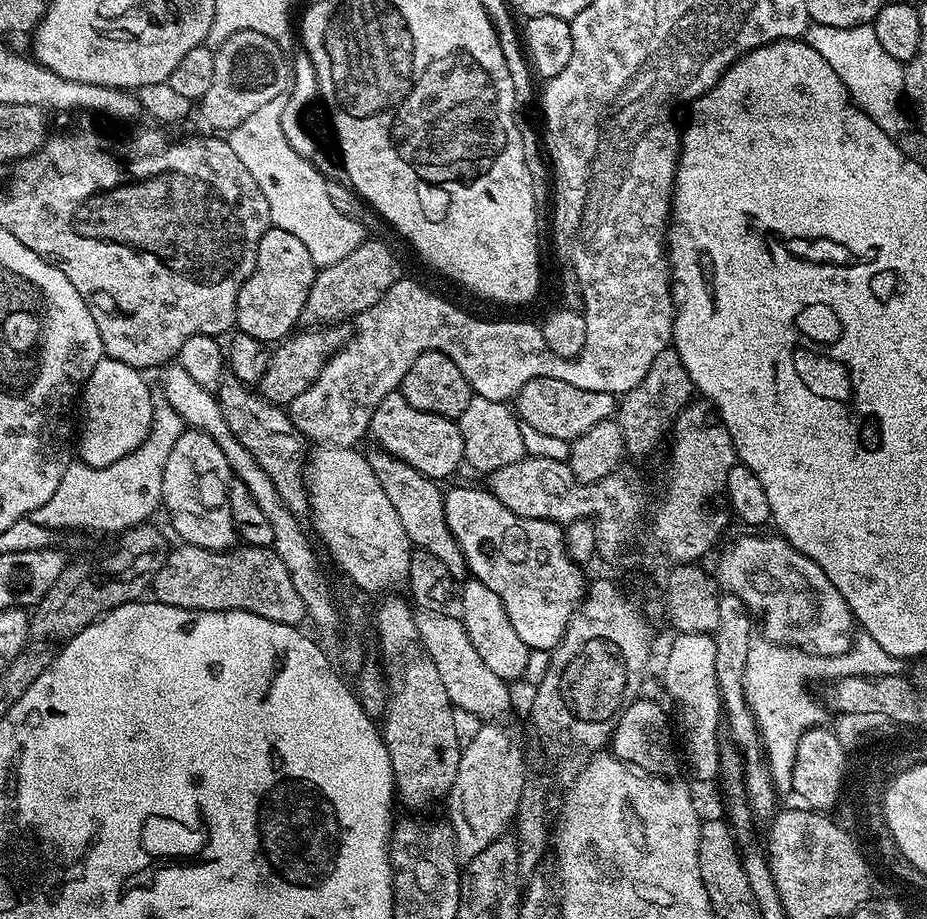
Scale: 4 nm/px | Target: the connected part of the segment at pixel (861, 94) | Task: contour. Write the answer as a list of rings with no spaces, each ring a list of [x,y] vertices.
[[[809,23],[806,33],[806,42],[826,62],[838,78],[846,86],[851,94],[852,101],[863,110],[873,122],[886,133],[897,134],[908,124],[908,116],[904,113],[906,97],[904,94],[904,70],[905,65],[899,60],[890,58],[882,45],[878,43],[878,34],[874,34],[871,24],[859,24],[849,28],[838,26],[822,26],[821,24]]]

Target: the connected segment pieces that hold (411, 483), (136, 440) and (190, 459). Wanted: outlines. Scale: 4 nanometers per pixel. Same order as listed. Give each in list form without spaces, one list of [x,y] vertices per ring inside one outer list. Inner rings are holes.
[[[372,446],[372,449],[367,449],[366,455],[375,477],[378,478],[378,485],[382,486],[387,500],[391,501],[395,512],[398,513],[411,544],[421,552],[434,554],[434,558],[442,561],[446,570],[450,570],[453,581],[463,581],[469,575],[468,563],[458,542],[452,537],[452,531],[448,529],[444,509],[444,492],[441,485],[431,480],[430,477],[422,475],[418,470],[414,470],[414,466],[402,462],[384,448]]]
[[[104,357],[91,371],[90,378],[81,389],[78,424],[78,448],[81,463],[101,468],[132,453],[147,438],[152,428],[155,399],[139,369]]]
[[[188,428],[174,442],[174,450],[166,458],[162,508],[172,515],[172,528],[183,543],[202,546],[211,552],[231,549],[237,543],[228,497],[233,479],[232,467],[226,462],[226,454],[222,454],[222,446],[210,434]]]

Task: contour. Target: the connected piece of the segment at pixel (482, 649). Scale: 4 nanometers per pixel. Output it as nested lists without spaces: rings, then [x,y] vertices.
[[[468,578],[463,581],[462,587],[464,589],[461,592],[459,589],[458,592],[458,600],[460,596],[458,612],[474,650],[478,650],[478,658],[482,658],[482,662],[486,662],[486,666],[490,666],[490,670],[494,670],[498,678],[502,678],[505,682],[513,682],[512,680],[518,679],[527,670],[530,649],[526,646],[526,642],[522,642],[522,638],[518,638],[518,633],[511,625],[498,594],[494,594],[490,586],[475,578]]]

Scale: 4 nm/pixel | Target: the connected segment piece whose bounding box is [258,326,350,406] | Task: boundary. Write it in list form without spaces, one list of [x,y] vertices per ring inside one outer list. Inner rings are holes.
[[[320,326],[315,330],[297,331],[295,334],[279,341],[271,349],[266,366],[266,374],[260,379],[258,391],[265,396],[273,406],[287,406],[309,388],[318,378],[322,366],[332,354],[344,347],[350,332],[344,326]],[[276,348],[276,349],[275,349]]]

